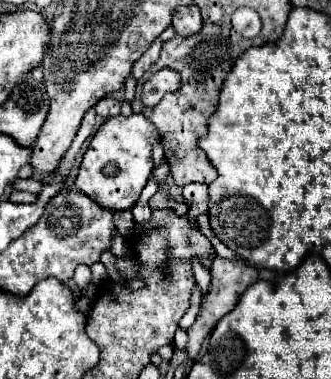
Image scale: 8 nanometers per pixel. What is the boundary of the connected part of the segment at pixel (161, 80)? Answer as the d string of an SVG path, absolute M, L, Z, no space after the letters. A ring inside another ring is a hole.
M163 69L157 75L153 75L151 79L147 79L143 85L143 97L141 97L145 107L155 107L165 93L177 91L179 89L177 81L179 81L179 77L171 69Z

